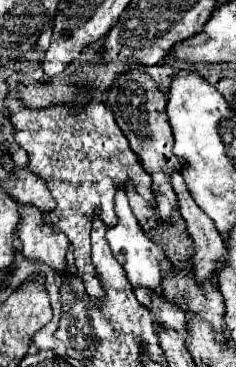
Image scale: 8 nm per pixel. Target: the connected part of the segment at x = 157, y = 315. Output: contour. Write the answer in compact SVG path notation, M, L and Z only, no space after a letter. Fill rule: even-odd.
M134 290L134 294L136 294L138 302L152 312L152 322L156 328L176 330L180 336L184 336L184 332L188 332L186 316L182 314L180 308L170 304L164 296L156 298L156 294L154 296L146 294L146 290Z

